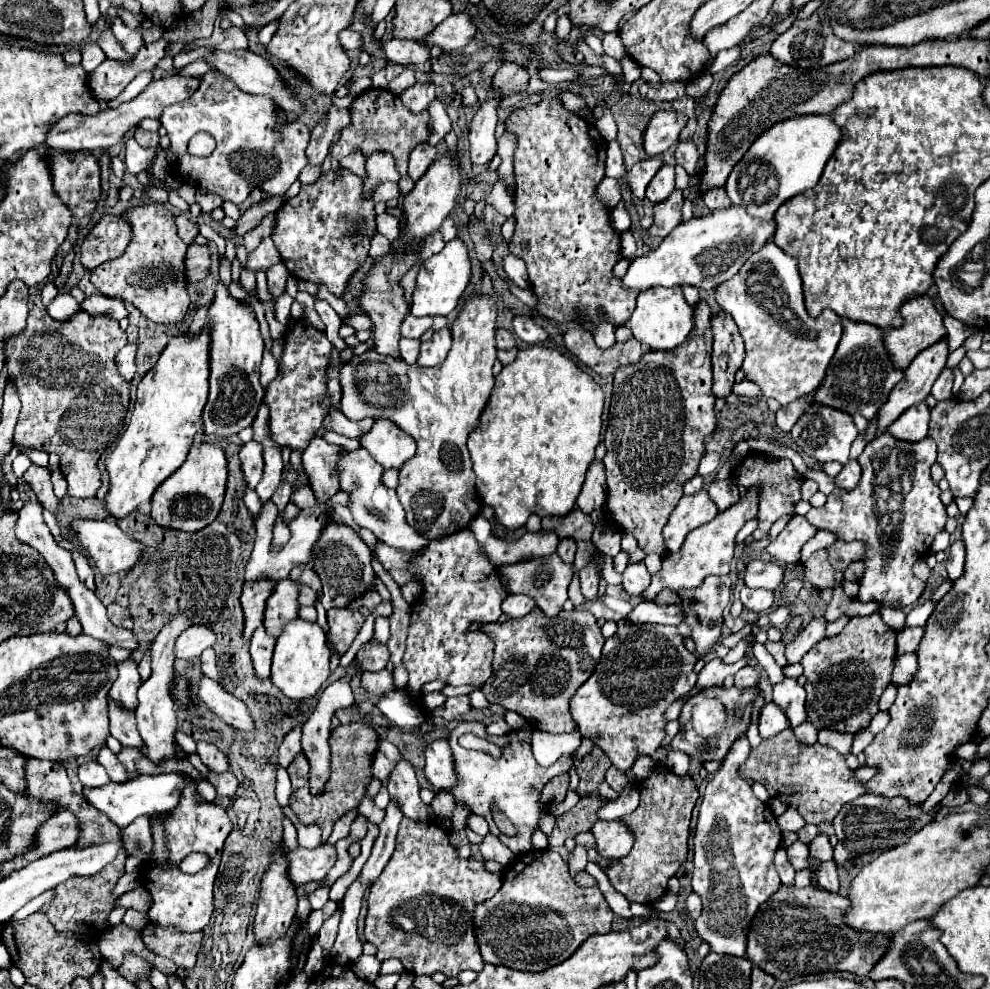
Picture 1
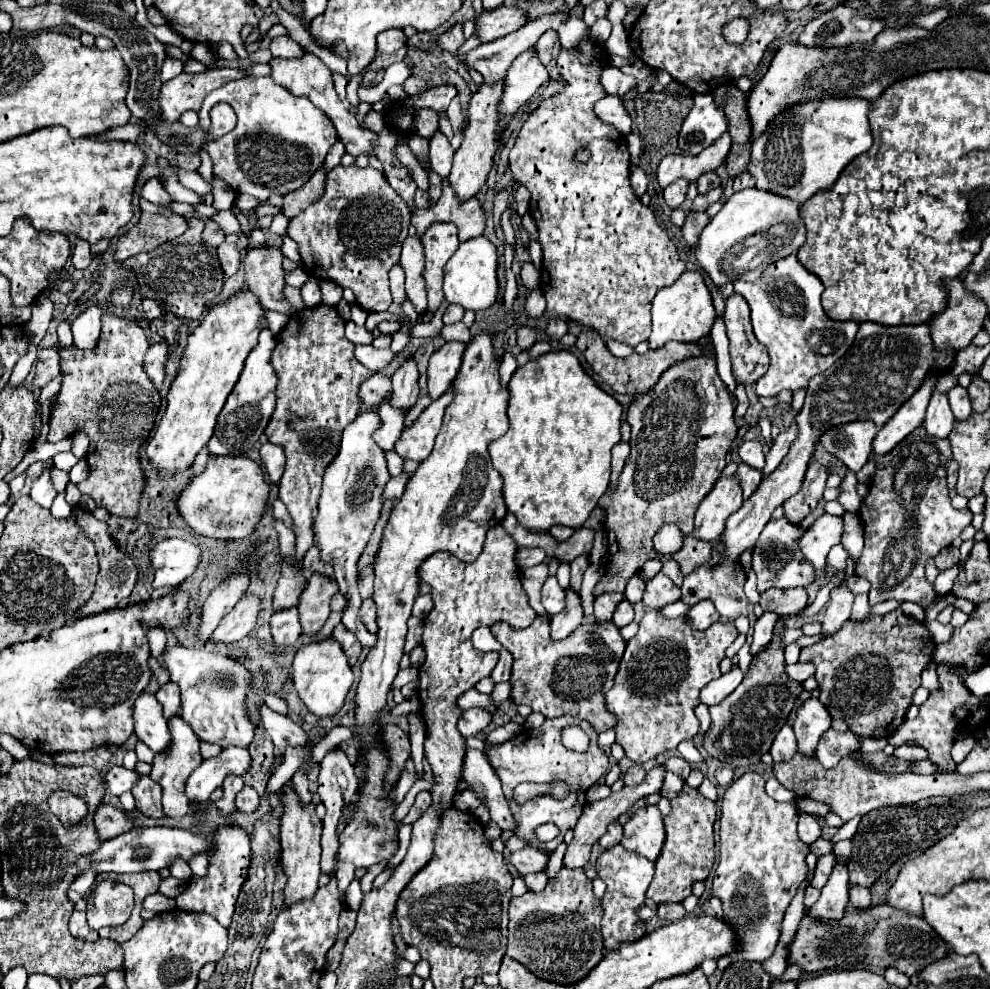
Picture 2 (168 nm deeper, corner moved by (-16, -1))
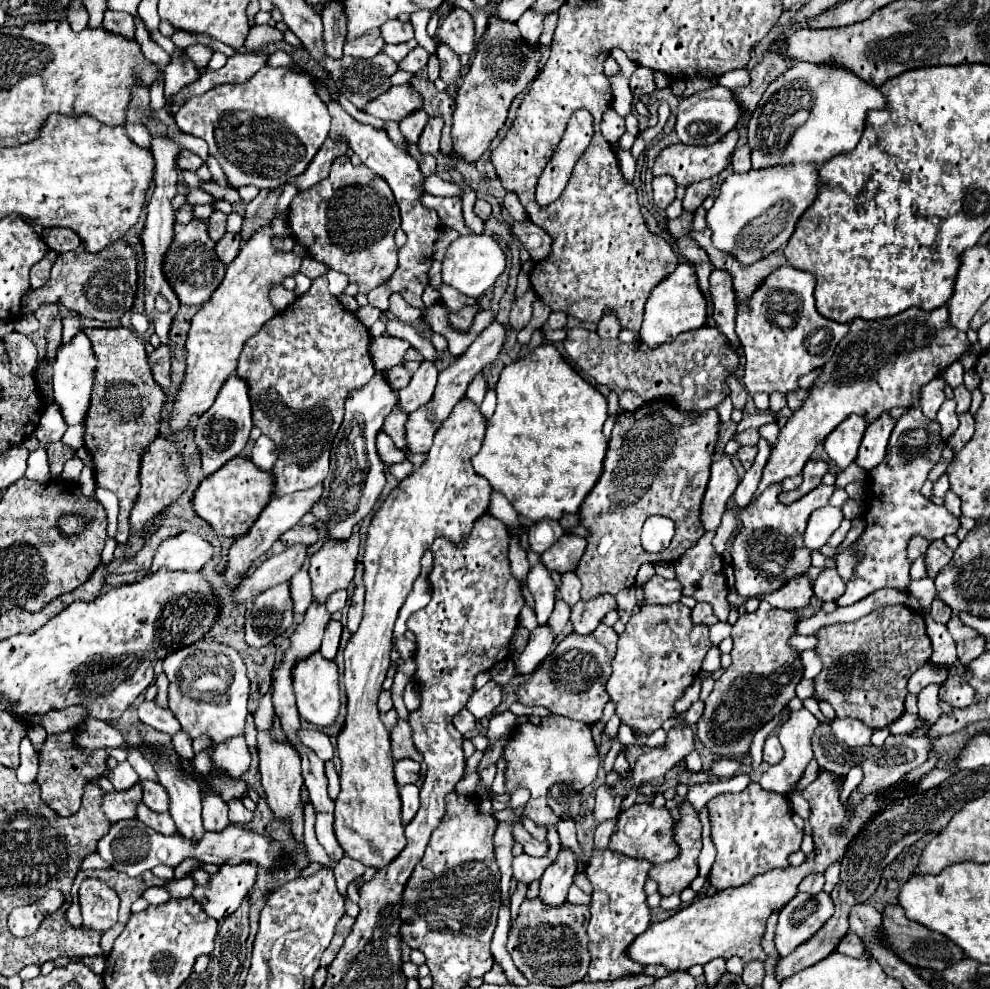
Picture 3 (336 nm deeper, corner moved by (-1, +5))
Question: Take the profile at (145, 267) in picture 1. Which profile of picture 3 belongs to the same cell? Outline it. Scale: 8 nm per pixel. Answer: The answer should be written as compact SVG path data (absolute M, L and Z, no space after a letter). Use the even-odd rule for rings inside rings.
M191 220L189 224L175 226L175 242L165 258L165 276L177 292L179 302L187 306L205 304L217 290L225 278L225 264L215 254L215 242L209 238L207 224L203 220Z

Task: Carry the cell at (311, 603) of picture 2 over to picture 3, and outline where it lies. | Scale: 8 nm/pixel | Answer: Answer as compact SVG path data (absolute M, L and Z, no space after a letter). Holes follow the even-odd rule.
M355 526L349 540L327 536L323 546L311 554L309 574L313 582L313 598L317 602L325 602L335 590L349 588L355 574L359 544L359 526Z

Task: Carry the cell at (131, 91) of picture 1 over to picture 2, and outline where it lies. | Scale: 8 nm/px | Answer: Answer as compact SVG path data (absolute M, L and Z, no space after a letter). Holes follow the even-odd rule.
M166 58L164 66L162 66L162 82L172 80L180 72L182 72L182 62L180 60L172 60L172 58Z

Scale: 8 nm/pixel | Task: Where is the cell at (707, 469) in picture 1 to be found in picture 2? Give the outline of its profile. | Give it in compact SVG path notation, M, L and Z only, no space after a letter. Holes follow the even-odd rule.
M745 441L738 453L741 460L753 468L762 470L765 466L765 455L758 441Z

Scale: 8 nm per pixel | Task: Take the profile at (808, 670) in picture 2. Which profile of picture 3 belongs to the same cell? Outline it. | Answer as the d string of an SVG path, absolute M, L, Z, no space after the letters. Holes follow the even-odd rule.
M815 650L801 652L801 664L805 664L805 678L817 678L823 668L823 662Z

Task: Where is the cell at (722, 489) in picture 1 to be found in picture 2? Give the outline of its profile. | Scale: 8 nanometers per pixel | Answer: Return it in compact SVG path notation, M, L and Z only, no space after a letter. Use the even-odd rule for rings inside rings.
M740 462L738 470L736 470L736 478L738 478L740 486L742 486L744 500L748 500L752 496L752 492L756 490L756 486L760 484L762 474L760 474L760 470L754 470L754 468L750 468L750 466L746 466L746 464Z

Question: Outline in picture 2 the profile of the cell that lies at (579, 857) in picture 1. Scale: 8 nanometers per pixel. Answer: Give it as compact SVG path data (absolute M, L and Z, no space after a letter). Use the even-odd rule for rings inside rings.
M612 822L612 824L608 826L608 830L606 830L606 834L598 840L600 850L604 852L604 850L608 850L608 848L616 846L616 844L620 842L620 838L622 838L622 826L620 826L618 822Z

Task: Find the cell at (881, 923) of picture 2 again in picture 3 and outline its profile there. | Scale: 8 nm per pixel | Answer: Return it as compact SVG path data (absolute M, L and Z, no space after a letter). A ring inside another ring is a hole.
M897 904L897 906L887 906L885 912L883 912L883 924L885 924L885 932L889 932L889 940L893 940L893 948L897 948L897 952L901 952L901 958L911 964L913 968L933 968L933 970L945 970L949 966L953 966L955 962L963 960L965 954L961 950L959 954L959 948L957 944L953 944L949 938L941 936L939 932L933 932L933 930L927 930L925 926L909 920L903 912L903 908Z

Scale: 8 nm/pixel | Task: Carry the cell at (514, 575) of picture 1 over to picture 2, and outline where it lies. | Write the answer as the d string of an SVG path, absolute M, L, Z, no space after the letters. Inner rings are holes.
M566 588L566 608L552 616L552 638L566 638L568 634L572 634L572 630L576 630L576 626L582 624L584 612L582 612L582 604L580 604L580 594L572 588Z

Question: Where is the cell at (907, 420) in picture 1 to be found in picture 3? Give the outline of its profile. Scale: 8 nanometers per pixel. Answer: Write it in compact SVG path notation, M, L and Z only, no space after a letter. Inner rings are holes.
M937 376L921 388L921 404L919 406L925 412L925 416L929 420L933 420L933 418L937 418L937 412L943 402L945 402L945 378Z

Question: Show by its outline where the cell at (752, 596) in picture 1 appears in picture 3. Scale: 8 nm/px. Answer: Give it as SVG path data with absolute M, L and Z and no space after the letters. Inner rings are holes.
M797 576L793 580L789 580L789 584L785 584L785 588L779 588L777 592L769 594L769 596L761 596L761 600L767 600L769 604L773 604L775 608L781 610L799 610L805 608L811 598L813 598L813 584L809 582L807 576Z

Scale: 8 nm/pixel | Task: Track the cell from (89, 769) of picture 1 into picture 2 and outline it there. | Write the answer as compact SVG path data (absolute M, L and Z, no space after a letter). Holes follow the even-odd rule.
M114 766L106 772L104 782L106 782L110 794L120 796L120 794L132 790L132 786L136 782L136 770L128 770L124 766Z

